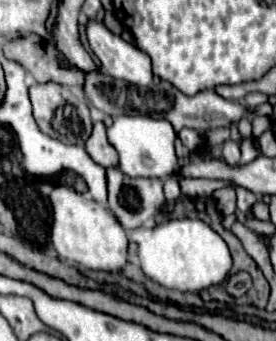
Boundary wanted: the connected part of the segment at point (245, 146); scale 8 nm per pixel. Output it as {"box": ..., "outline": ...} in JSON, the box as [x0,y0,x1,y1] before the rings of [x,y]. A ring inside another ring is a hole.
{"box":[241,140,259,164],"outline":[[[243,140],[241,142],[241,164],[247,164],[251,160],[255,160],[259,156],[259,152],[251,146],[251,140]]]}

